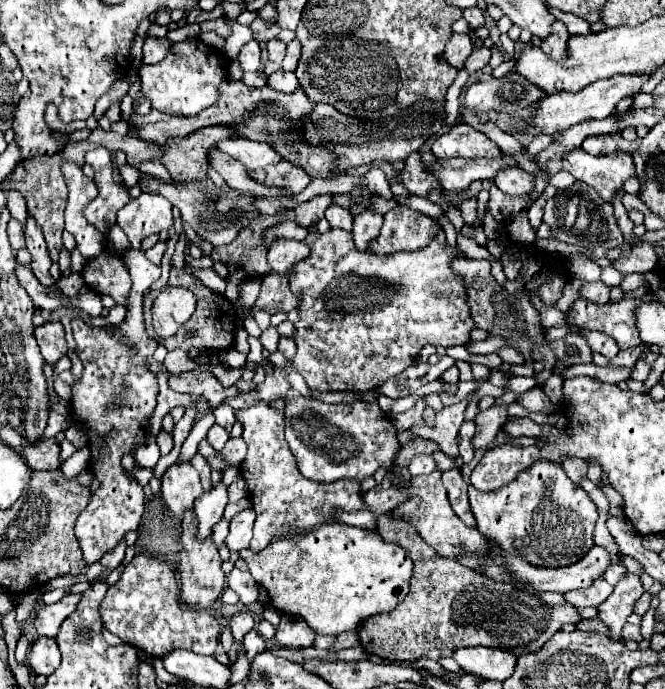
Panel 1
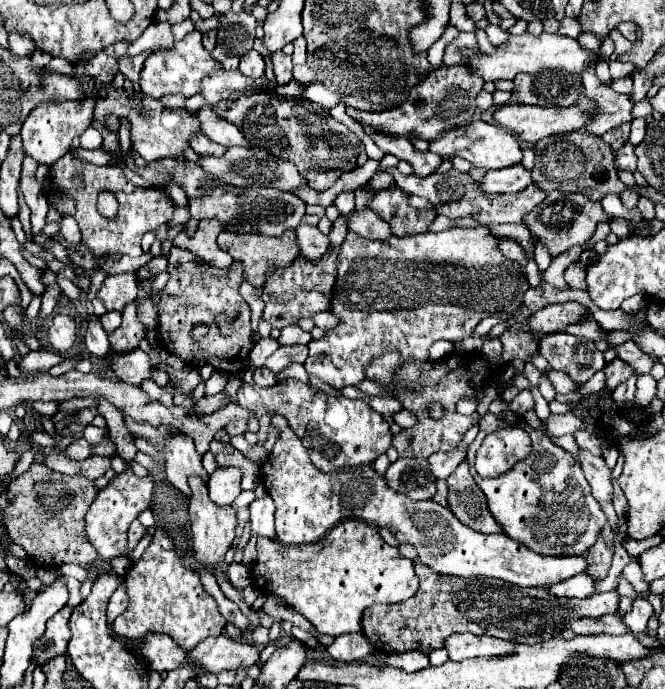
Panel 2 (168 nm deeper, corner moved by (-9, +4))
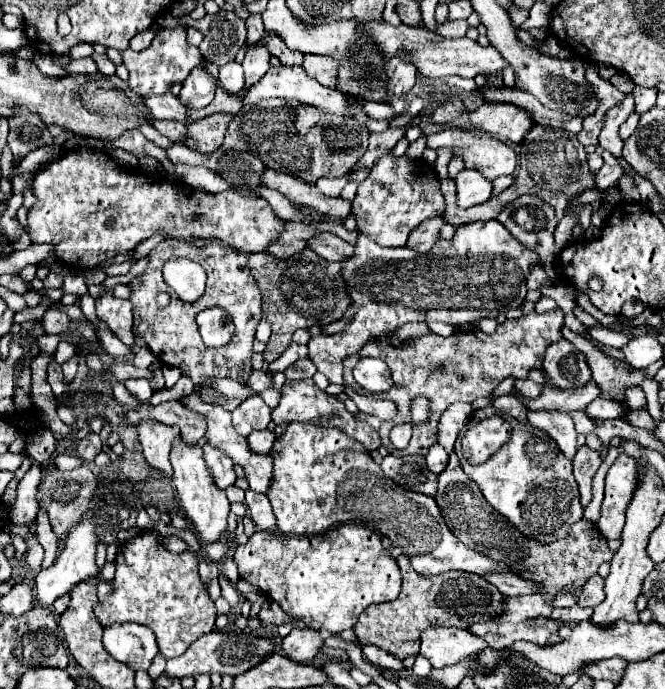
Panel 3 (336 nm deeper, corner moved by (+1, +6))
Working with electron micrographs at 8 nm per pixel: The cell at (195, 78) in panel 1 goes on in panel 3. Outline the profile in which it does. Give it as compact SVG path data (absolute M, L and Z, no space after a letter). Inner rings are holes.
M171 27L171 29L159 29L159 33L155 35L155 39L151 41L151 45L137 53L133 49L125 49L121 51L123 57L123 65L129 69L129 87L137 93L137 95L145 95L145 93L165 93L169 91L169 87L175 81L185 81L185 77L191 73L193 67L201 65L201 53L197 47L191 47L187 43L187 33L185 27Z

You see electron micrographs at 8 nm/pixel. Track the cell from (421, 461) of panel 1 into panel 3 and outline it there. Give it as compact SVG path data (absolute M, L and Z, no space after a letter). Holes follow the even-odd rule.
M433 445L433 447L429 449L429 453L427 453L425 459L427 459L427 467L429 467L435 475L443 473L445 467L447 467L447 463L449 463L449 455L447 455L447 451L445 451L441 445Z

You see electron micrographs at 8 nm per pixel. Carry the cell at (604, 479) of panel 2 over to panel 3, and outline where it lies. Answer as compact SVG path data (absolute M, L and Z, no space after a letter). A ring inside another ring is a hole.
M529 411L527 419L537 429L547 431L567 457L571 457L571 459L575 457L575 453L577 453L577 431L575 431L573 419L567 413L561 413L561 411Z

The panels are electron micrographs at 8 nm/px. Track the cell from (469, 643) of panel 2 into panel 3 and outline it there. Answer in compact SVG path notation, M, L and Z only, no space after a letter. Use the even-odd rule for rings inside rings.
M441 627L441 629L425 629L421 633L419 655L427 657L433 667L447 667L459 663L461 659L485 647L487 643L481 637L471 635L467 629Z

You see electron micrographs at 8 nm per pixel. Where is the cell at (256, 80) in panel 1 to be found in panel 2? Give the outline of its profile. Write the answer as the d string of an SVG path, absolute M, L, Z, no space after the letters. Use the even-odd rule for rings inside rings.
M217 71L215 75L203 79L203 97L207 99L209 105L221 101L221 99L227 99L233 91L245 91L245 89L251 89L251 87L265 87L267 85L267 79L261 77L259 81L253 81L253 79L247 79L243 77L239 71L235 73L229 73L229 71Z

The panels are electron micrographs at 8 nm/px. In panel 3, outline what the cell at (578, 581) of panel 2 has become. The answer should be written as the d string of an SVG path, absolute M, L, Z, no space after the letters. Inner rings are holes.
M491 571L483 575L485 581L495 585L505 597L519 597L525 593L537 593L539 585L533 585L531 581L525 581L517 577L515 573L505 573L505 571Z

